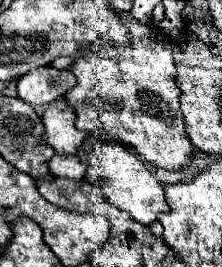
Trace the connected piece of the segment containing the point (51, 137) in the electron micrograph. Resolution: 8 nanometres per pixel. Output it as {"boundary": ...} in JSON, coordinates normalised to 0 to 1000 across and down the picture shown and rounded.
{"boundary":[[[297,371],[216,393],[189,431],[189,468],[198,498],[180,506],[180,528],[234,551],[261,581],[333,581],[396,513],[387,491],[333,476],[333,401],[315,401]]]}

